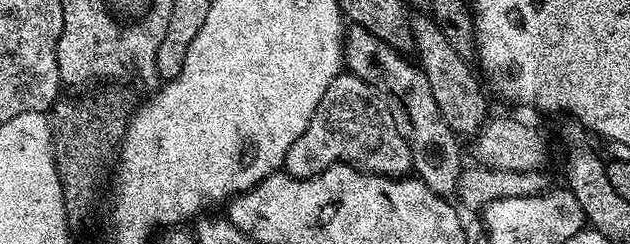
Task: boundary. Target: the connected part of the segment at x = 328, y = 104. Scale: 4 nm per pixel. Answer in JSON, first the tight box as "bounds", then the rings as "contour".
{"bounds":[284,72,413,178],"contour":[[[349,72],[339,74],[336,80],[332,80],[332,84],[328,84],[328,92],[324,92],[324,100],[320,100],[308,128],[304,128],[300,140],[296,140],[292,148],[288,148],[284,170],[293,178],[315,178],[329,166],[339,164],[357,166],[367,174],[380,174],[383,178],[400,178],[409,175],[413,164],[409,145],[400,133],[396,132],[396,125],[393,124],[392,116],[389,115],[389,110],[381,97],[364,80],[358,79]]]}

